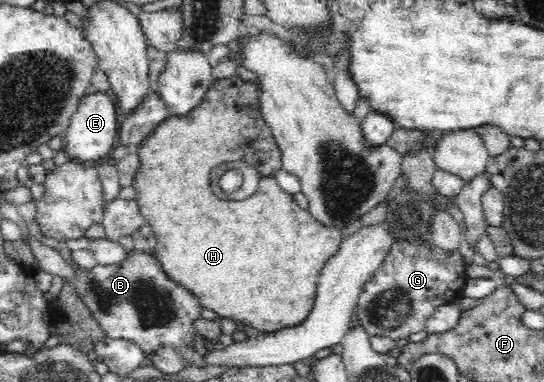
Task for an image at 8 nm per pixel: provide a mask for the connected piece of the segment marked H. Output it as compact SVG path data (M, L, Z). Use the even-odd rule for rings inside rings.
M238 75L222 80L215 78L200 105L197 105L190 113L186 113L185 116L169 115L140 143L136 152L139 155L140 167L133 181L133 187L137 193L135 200L145 221L149 223L156 236L155 258L159 262L161 269L170 277L170 280L178 283L182 288L188 289L195 297L198 297L203 308L211 309L222 318L243 322L246 326L257 329L258 332L276 333L280 329L302 325L302 321L306 321L306 317L309 317L312 308L314 308L318 279L320 279L326 263L339 251L341 240L343 239L342 230L328 228L320 224L310 215L308 210L300 208L300 205L292 198L293 195L286 193L280 188L278 182L274 180L272 173L282 168L281 149L274 139L271 127L262 117L257 85L250 80L242 80ZM228 161L246 161L246 163L253 165L260 172L261 177L256 192L248 199L244 199L244 201L224 201L224 199L218 199L212 193L210 173L220 163Z

